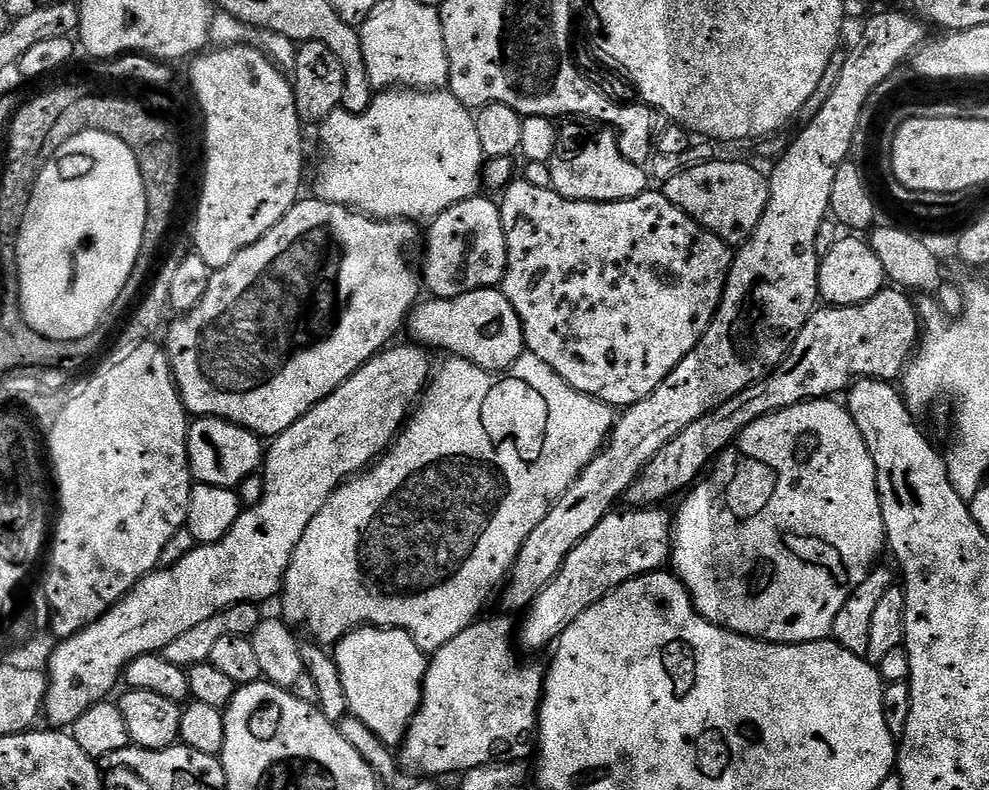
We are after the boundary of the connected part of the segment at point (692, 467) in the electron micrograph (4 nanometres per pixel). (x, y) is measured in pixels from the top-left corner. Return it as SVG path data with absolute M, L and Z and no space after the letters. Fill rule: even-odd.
M885 286L881 292L874 294L874 298L861 304L841 308L817 307L816 311L812 313L812 317L796 333L796 340L792 344L792 348L784 355L777 368L772 369L768 375L763 376L758 382L754 382L746 390L742 390L731 396L726 402L722 402L722 406L702 414L702 418L698 418L698 422L690 422L690 426L686 426L686 430L682 430L682 434L678 434L670 442L666 442L666 446L662 446L662 450L658 450L658 454L654 454L654 458L640 473L640 477L630 486L626 497L627 503L634 508L655 508L668 502L664 500L670 499L671 496L679 497L685 490L691 489L716 457L725 448L731 448L732 443L742 434L742 430L746 430L746 426L750 426L758 418L781 412L795 404L803 404L805 400L827 400L835 397L837 395L835 392L847 393L848 389L857 384L859 380L899 381L903 377L904 369L908 367L908 361L912 359L919 345L922 335L922 321L917 305L914 300L912 304L912 300L908 296L911 295L899 287Z

